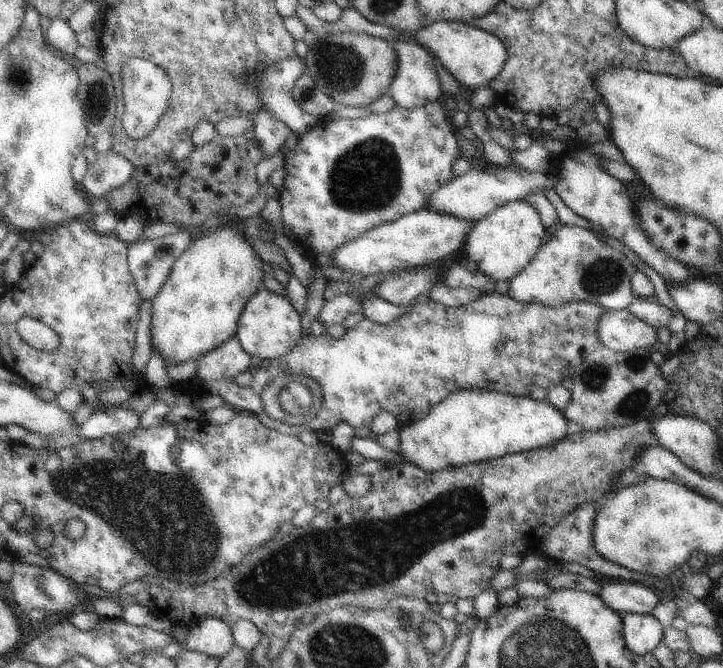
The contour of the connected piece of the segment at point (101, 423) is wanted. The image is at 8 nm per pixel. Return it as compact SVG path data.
M88 388L83 394L84 399L94 408L88 420L82 425L82 428L78 428L78 433L85 436L86 440L126 434L139 428L141 414L123 407L100 411L101 402L98 394L92 388Z

